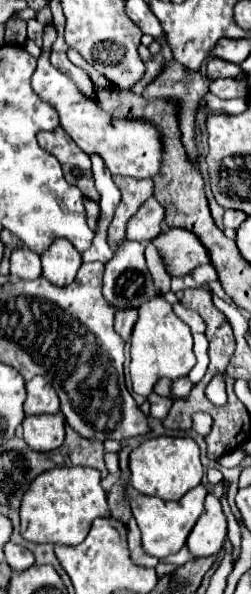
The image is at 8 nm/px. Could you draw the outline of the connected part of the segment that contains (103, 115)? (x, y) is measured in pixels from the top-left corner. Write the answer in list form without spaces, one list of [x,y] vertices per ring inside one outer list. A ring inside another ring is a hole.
[[[46,25],[42,53],[38,57],[36,73],[32,75],[32,89],[36,91],[36,95],[42,97],[46,103],[50,103],[58,111],[60,125],[68,131],[74,143],[88,155],[100,155],[112,175],[124,175],[134,179],[160,175],[160,169],[162,169],[160,131],[154,125],[140,119],[116,119],[110,113],[102,111],[94,99],[84,97],[68,75],[52,67],[50,51],[52,51],[54,39],[56,39],[56,29],[52,25]]]

